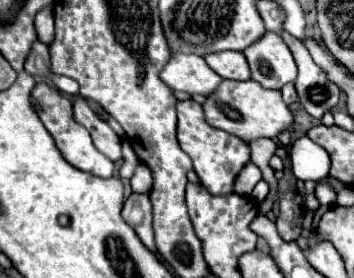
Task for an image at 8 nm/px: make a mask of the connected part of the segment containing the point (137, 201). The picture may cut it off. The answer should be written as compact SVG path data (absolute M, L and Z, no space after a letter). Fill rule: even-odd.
M133 193L123 207L123 219L133 227L133 231L139 235L141 243L157 255L155 243L153 243L153 227L151 227L151 203L147 195Z

